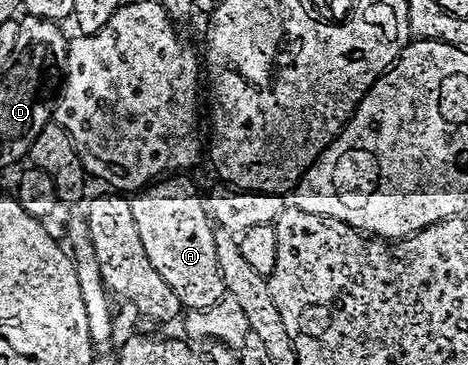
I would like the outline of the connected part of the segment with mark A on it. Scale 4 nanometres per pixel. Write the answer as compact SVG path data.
M166 175L161 179L137 190L129 198L132 209L133 222L136 223L137 234L144 243L145 254L148 255L152 267L172 290L180 303L187 310L212 307L226 293L226 287L221 279L220 266L216 259L216 248L213 239L215 226L210 216L204 211L202 197L194 190L194 185L186 175Z

